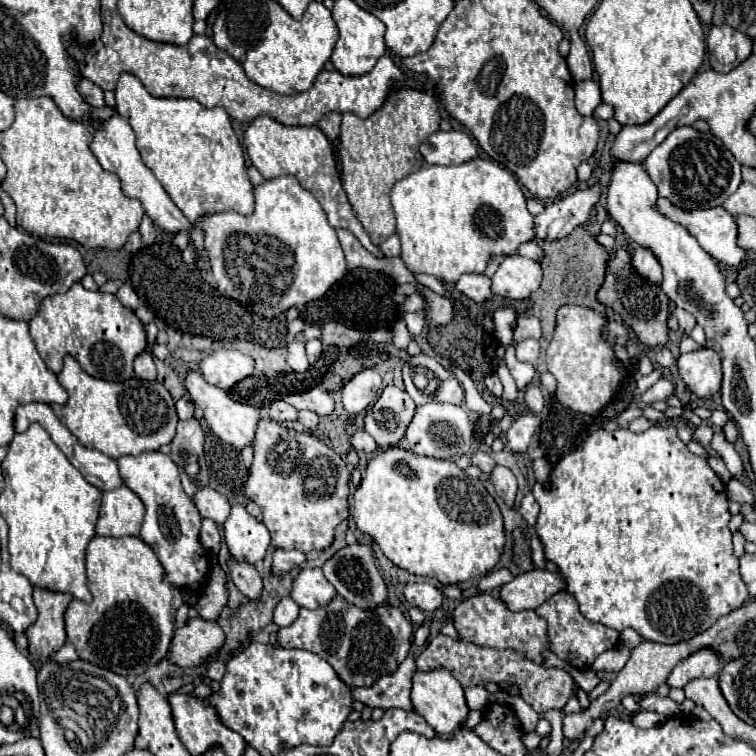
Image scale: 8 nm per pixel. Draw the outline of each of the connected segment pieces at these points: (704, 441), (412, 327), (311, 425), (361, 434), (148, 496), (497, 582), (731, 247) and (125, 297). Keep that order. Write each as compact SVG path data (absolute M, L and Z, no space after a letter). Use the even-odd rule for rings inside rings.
M687 423L687 425L692 429L692 438L694 441L702 445L710 455L720 457L720 455L718 455L718 453L715 452L710 445L711 439L714 435L714 431L710 426L701 425L699 427L693 427L690 423Z
M418 311L418 313L406 313L404 315L404 321L408 325L408 331L412 337L418 337L421 335L426 325L426 311Z
M300 411L298 415L298 421L308 429L308 431L314 431L320 423L320 417L314 413L314 411Z
M356 431L350 439L352 447L356 447L356 451L362 451L362 453L374 453L378 451L378 443L366 433L366 431Z
M148 451L138 457L128 455L118 459L120 475L126 481L126 485L142 499L146 513L142 523L140 539L152 547L156 557L160 559L160 565L166 571L164 581L194 591L196 595L204 591L208 583L210 573L210 559L204 551L198 533L200 533L200 513L192 505L192 501L186 497L180 485L178 467L172 461L170 455L164 455L160 451Z
M496 569L492 573L488 573L486 577L482 577L478 581L478 591L492 591L496 587L502 587L506 581L510 581L514 575L508 569Z
M658 195L656 207L658 213L666 215L668 219L672 219L674 223L682 225L698 243L700 247L710 253L714 259L718 259L724 265L742 265L746 251L742 247L736 245L736 237L738 237L738 229L736 229L736 221L730 213L726 213L726 209L722 207L710 207L710 209L694 209L694 211L686 211L686 209L678 209L674 203L666 201L666 197Z
M124 283L124 285L120 287L120 291L116 293L116 297L118 297L118 301L120 301L124 307L128 307L128 309L132 309L132 311L140 305L140 299L138 299L138 295L134 293L134 289L130 287L130 283Z

